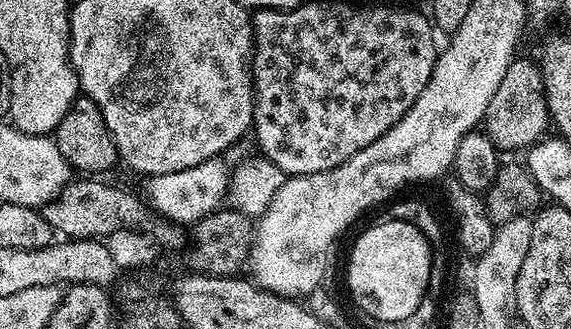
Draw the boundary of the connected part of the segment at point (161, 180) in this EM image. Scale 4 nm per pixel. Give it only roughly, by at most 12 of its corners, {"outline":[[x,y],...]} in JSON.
{"outline":[[213,157],[149,178],[149,208],[193,227],[223,208],[231,170]]}

